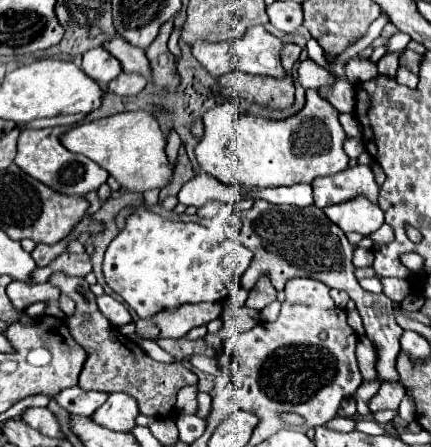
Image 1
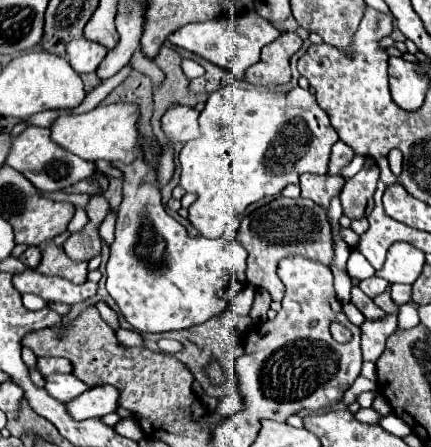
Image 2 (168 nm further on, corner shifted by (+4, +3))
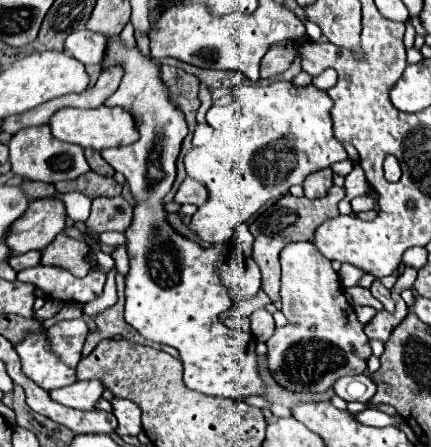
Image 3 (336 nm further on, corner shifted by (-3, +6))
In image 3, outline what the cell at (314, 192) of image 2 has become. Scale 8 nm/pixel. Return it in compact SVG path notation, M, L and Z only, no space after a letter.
M322 169L316 173L310 173L304 181L304 195L308 199L320 199L328 193L332 187L332 169Z

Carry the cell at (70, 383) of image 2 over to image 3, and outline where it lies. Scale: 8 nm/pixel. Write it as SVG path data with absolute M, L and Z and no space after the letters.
M46 329L42 333L28 335L22 343L16 345L16 351L22 359L24 373L36 381L42 389L52 391L76 383L76 371L66 367L50 349L46 341Z

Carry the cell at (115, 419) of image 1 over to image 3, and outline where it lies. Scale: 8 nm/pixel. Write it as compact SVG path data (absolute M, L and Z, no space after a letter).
M76 381L74 385L54 389L50 397L66 407L80 409L80 411L94 411L96 403L104 395L104 383L102 381Z

